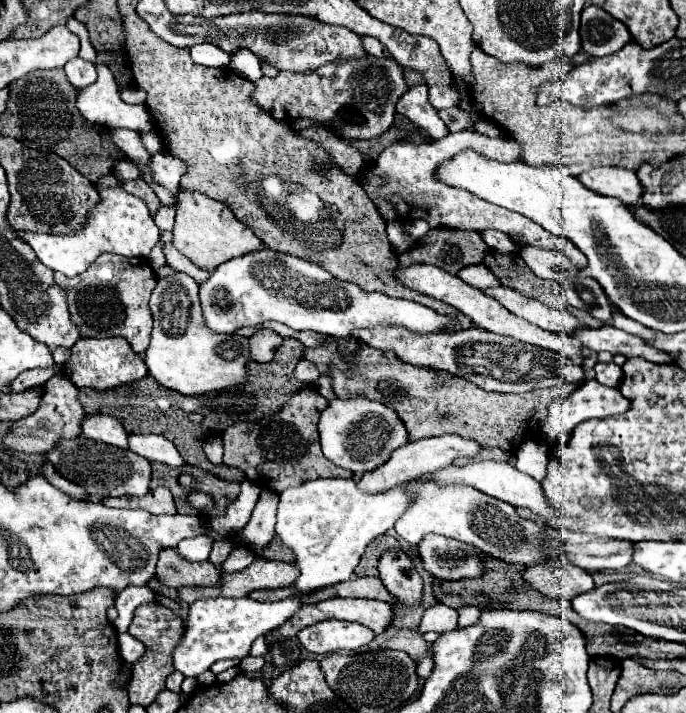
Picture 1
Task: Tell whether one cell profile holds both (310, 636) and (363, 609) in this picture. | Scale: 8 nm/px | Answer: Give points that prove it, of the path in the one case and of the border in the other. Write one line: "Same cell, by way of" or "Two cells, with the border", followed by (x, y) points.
Two cells, with the border (296, 637), (296, 634), (306, 628), (306, 626), (331, 619), (363, 624), (370, 628), (370, 630), (373, 630), (375, 635)

